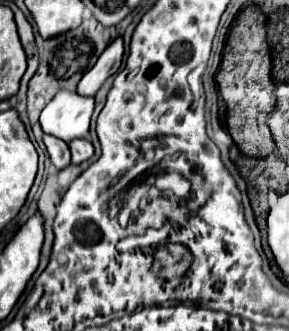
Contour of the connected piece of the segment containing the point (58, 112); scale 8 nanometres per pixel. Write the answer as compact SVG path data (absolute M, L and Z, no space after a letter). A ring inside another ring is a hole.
M62 90L42 110L42 114L40 114L40 128L42 128L44 134L56 136L56 138L60 138L64 142L72 142L76 138L88 138L92 112L94 112L94 98L80 96L78 92Z

